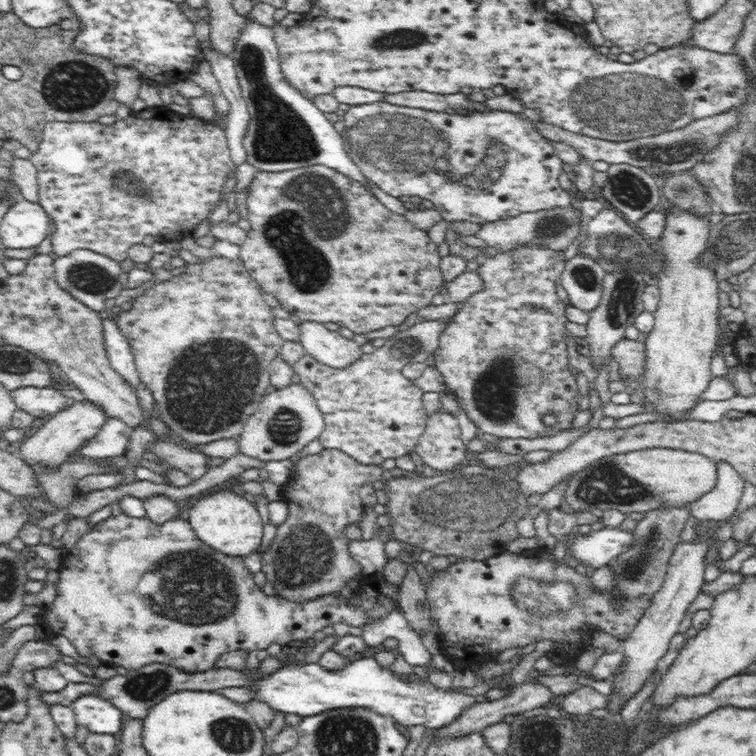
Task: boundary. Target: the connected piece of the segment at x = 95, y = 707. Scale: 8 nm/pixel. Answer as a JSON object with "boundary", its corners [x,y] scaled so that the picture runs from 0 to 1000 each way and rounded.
{"boundary":[[[128,913],[103,921],[94,935],[102,956],[114,962],[119,970],[156,974],[167,951],[163,942],[128,918]]]}

